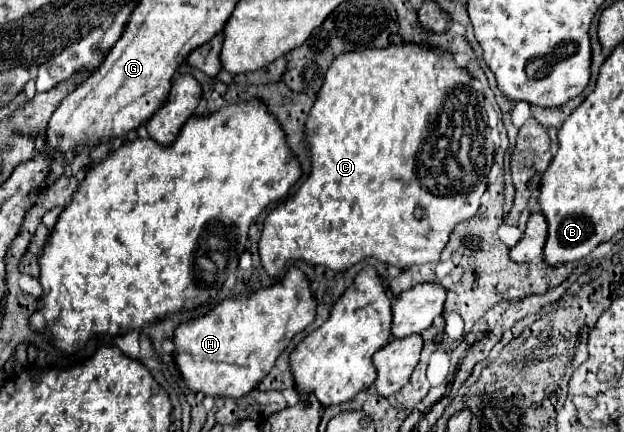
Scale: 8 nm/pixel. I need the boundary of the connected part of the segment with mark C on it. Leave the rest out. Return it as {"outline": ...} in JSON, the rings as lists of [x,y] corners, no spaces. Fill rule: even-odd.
{"outline":[[[398,43],[398,45],[388,45],[386,49],[346,51],[340,57],[336,57],[336,61],[332,61],[324,77],[324,85],[308,115],[306,141],[312,151],[312,173],[294,195],[268,213],[258,243],[262,265],[272,277],[278,275],[284,263],[290,259],[304,259],[314,265],[330,267],[334,271],[346,271],[350,265],[366,257],[376,257],[386,265],[400,265],[402,269],[408,269],[410,265],[438,261],[444,245],[448,243],[448,235],[452,233],[452,229],[460,221],[474,217],[476,211],[480,209],[480,199],[486,191],[486,179],[494,163],[494,143],[488,127],[488,113],[484,109],[484,95],[474,93],[472,75],[466,69],[458,67],[450,53],[432,51],[430,47],[418,43]]]}

